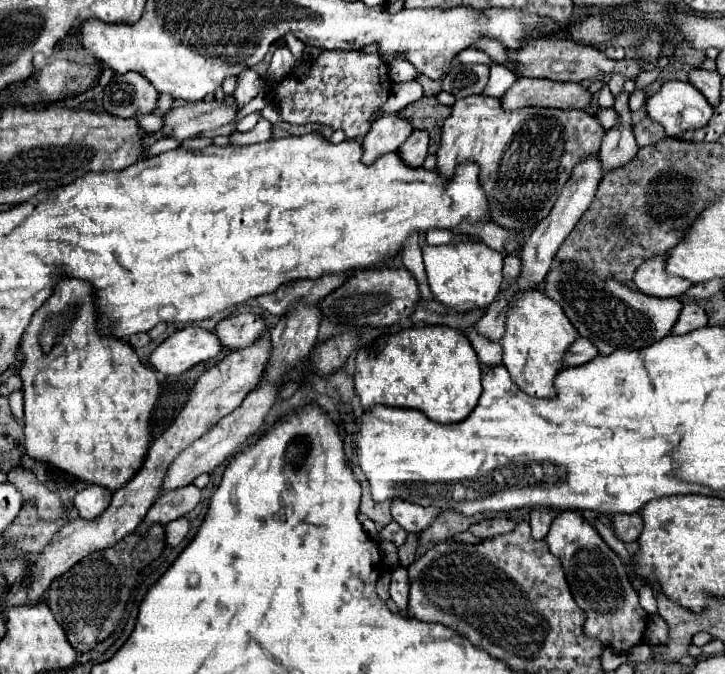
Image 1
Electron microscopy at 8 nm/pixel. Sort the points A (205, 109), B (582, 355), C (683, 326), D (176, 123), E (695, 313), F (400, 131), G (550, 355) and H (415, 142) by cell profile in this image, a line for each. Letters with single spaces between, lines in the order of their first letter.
A D
B
C E
F
G
H

